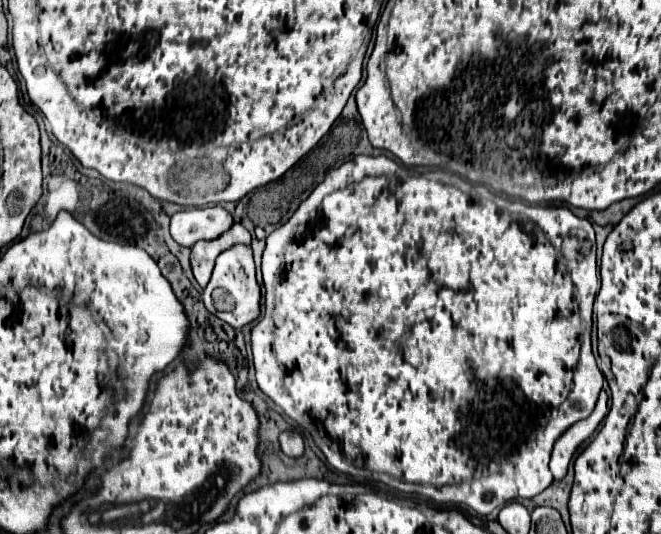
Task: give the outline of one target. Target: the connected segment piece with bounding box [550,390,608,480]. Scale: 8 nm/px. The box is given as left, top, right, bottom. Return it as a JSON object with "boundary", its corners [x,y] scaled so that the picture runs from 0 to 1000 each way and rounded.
{"boundary":[[[911,730],[899,772],[887,787],[877,787],[874,794],[868,794],[862,805],[856,805],[841,824],[838,846],[835,846],[835,861],[832,861],[832,880],[835,880],[841,899],[850,899],[856,891],[859,869],[862,869],[868,846],[874,843],[874,835],[884,824],[890,824],[899,813],[899,805],[905,801],[905,794],[914,787],[917,775],[920,775],[920,738]]]}

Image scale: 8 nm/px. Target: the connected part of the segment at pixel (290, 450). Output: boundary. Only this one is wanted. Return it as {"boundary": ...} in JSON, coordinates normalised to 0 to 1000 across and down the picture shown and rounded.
{"boundary":[[[433,805],[424,813],[424,843],[433,850],[433,854],[442,854],[442,858],[451,858],[457,854],[460,846],[460,824],[451,809],[445,805]]]}

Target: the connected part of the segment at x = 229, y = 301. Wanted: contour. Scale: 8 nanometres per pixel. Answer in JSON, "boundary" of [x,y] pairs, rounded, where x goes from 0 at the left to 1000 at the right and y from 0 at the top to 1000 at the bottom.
{"boundary":[[[357,457],[345,468],[339,468],[327,483],[327,498],[321,509],[321,521],[315,536],[306,547],[309,573],[330,592],[333,599],[345,603],[354,614],[366,614],[369,607],[378,607],[381,599],[390,596],[393,588],[393,536],[387,528],[387,509],[384,509],[384,483],[381,483],[381,464],[372,457]]]}

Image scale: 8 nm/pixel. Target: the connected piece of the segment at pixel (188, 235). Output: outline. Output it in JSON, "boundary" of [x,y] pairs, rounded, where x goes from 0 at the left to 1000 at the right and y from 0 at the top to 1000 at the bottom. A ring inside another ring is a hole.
{"boundary":[[[336,386],[287,390],[266,397],[257,416],[257,442],[272,461],[293,461],[300,449],[321,449],[342,434],[351,419],[351,404]]]}

